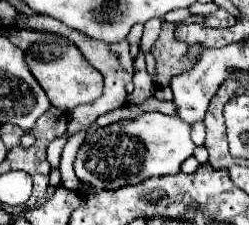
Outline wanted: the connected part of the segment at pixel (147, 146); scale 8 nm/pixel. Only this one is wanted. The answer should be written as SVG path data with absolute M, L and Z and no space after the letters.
M156 111L134 119L124 119L108 127L98 127L86 135L86 141L76 155L76 177L98 189L118 189L124 185L136 185L150 177L174 175L180 171L180 165L196 151L190 131L192 125L180 121L180 117Z

